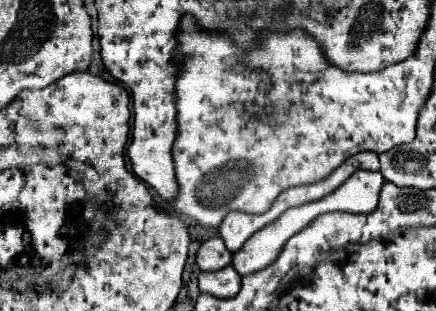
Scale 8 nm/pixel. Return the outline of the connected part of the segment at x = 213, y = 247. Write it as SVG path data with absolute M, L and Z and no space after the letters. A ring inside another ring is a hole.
M221 237L207 239L197 251L197 265L201 271L219 271L231 263L233 253L227 251Z

